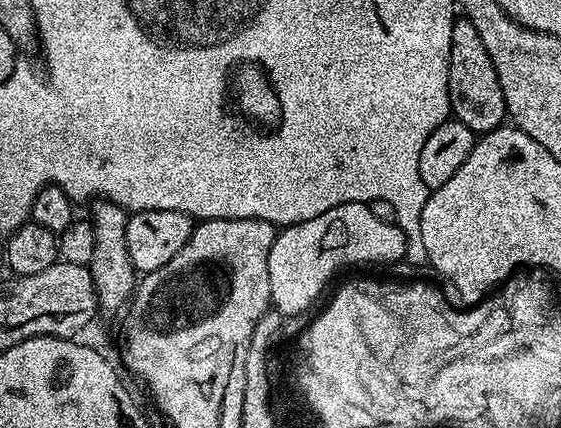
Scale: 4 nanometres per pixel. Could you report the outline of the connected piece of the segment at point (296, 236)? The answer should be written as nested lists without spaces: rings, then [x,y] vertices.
[[[349,201],[316,219],[285,226],[268,251],[270,304],[283,315],[311,308],[322,288],[345,265],[366,265],[369,261],[398,261],[406,257],[406,236],[396,223],[384,223],[372,215],[369,204]]]

